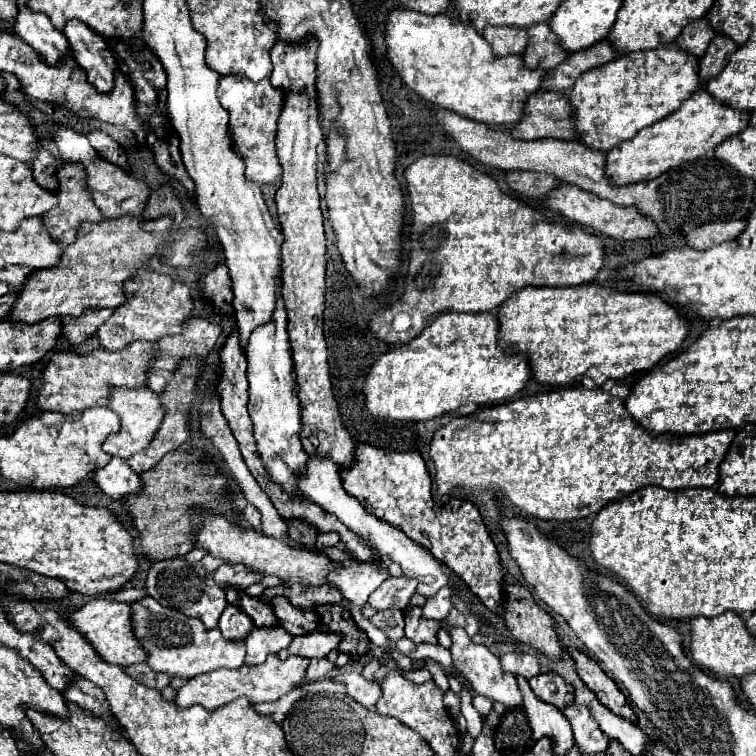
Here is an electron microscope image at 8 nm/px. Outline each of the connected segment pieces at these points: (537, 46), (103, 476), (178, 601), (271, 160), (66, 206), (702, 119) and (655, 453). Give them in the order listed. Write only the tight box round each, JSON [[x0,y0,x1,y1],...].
[[522,23,568,69],[92,457,142,499],[146,557,228,629],[218,75,284,185],[42,163,102,247],[604,89,750,187],[430,385,734,521]]

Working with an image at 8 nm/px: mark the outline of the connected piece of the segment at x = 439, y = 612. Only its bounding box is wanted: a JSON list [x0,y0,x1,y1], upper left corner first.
[422,587,452,621]

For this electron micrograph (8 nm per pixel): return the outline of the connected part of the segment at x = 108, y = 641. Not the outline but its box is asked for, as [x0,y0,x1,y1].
[66,597,146,665]

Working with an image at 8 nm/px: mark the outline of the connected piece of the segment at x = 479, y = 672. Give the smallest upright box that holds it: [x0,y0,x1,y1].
[448,629,522,711]

